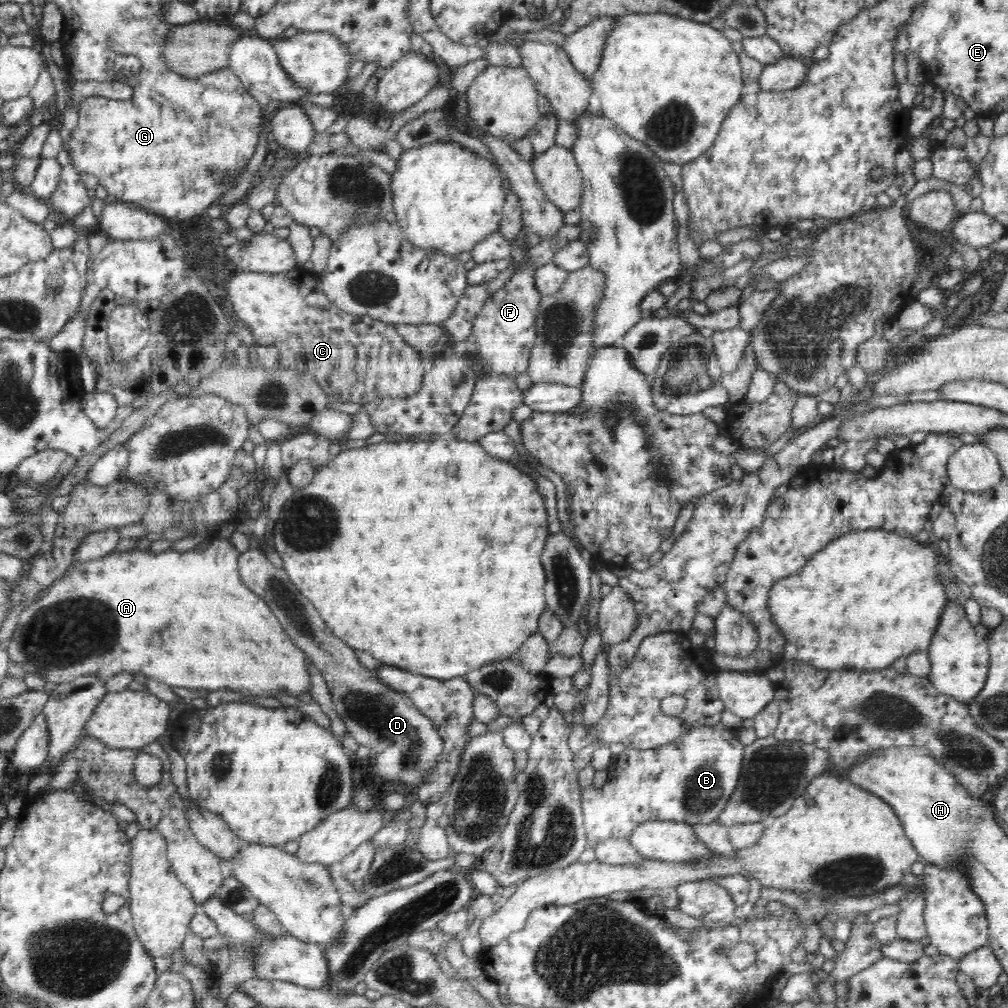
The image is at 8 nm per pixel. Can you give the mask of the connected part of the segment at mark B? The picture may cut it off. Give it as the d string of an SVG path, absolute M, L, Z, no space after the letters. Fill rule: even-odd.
M721 722L716 726L690 728L675 742L658 748L638 750L626 747L619 757L613 760L612 767L608 769L608 779L601 788L590 785L589 788L581 790L588 848L594 848L598 846L598 842L606 840L629 839L638 824L650 820L672 820L690 826L716 822L739 783L744 751L745 746L738 741L737 730Z

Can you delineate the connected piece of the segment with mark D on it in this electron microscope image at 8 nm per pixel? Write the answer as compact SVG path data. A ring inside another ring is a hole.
M253 545L240 553L237 569L241 581L260 598L264 598L292 642L305 652L313 667L324 677L334 710L340 720L346 723L349 735L359 745L368 746L372 758L380 756L385 748L399 748L400 756L403 756L403 771L398 778L408 786L419 787L425 774L433 769L443 753L443 740L436 732L434 723L416 708L410 697L382 684L368 668L364 670L354 648L350 648L326 628L312 602L302 598L288 573L276 568L260 548Z

